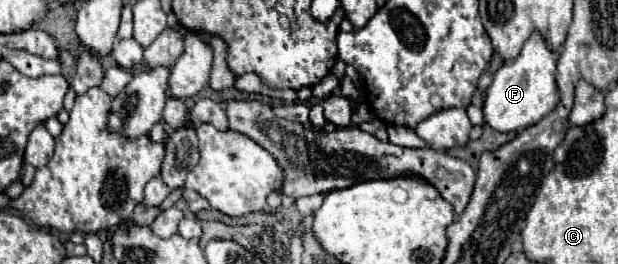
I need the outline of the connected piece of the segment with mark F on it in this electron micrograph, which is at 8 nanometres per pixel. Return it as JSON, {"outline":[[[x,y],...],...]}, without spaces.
{"outline":[[[533,33],[525,41],[517,59],[505,63],[493,75],[493,83],[487,87],[485,101],[483,101],[485,123],[495,131],[509,133],[509,131],[535,125],[549,111],[553,111],[553,107],[559,103],[559,91],[555,85],[555,63],[557,63],[557,53],[547,49],[539,33]]]}

